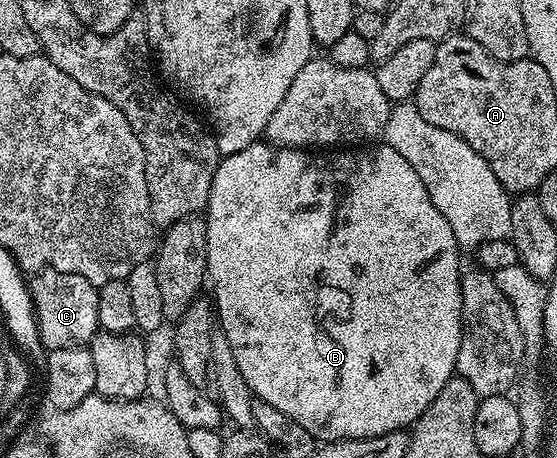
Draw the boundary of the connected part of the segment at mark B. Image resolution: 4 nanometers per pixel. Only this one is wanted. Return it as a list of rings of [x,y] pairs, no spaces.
[[[258,141],[247,145],[247,149],[239,149],[239,153],[231,153],[218,162],[215,169],[215,181],[211,181],[207,214],[204,216],[207,225],[207,265],[209,266],[207,279],[211,287],[213,283],[214,296],[212,295],[212,298],[215,300],[215,315],[219,320],[220,330],[227,337],[227,341],[235,353],[239,373],[243,373],[243,378],[247,380],[247,385],[252,389],[256,398],[267,401],[267,405],[275,405],[275,409],[279,409],[279,413],[287,413],[287,417],[291,417],[291,421],[303,425],[303,429],[307,429],[307,433],[311,433],[314,440],[317,441],[379,437],[383,433],[412,428],[413,424],[427,409],[427,405],[431,405],[431,401],[435,401],[435,397],[439,397],[439,389],[443,389],[443,385],[447,385],[447,381],[454,378],[456,372],[456,357],[459,354],[462,334],[462,248],[457,242],[455,233],[451,233],[451,225],[447,225],[447,217],[443,217],[443,213],[439,213],[439,209],[435,209],[431,197],[427,197],[427,188],[423,185],[423,181],[419,181],[419,173],[415,173],[415,169],[411,169],[409,162],[404,157],[399,157],[399,153],[395,153],[395,149],[391,149],[388,145],[373,146],[377,145],[365,145],[360,149],[337,149],[332,153],[314,153],[309,149],[276,147],[268,141]]]

